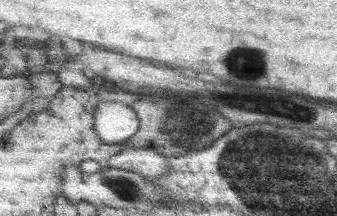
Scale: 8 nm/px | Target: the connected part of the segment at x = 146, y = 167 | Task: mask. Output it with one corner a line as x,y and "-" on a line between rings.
141,148
125,149
122,153
115,155
111,161
101,164
104,169
123,169
146,175
147,178
161,177
171,171
169,157
157,150

